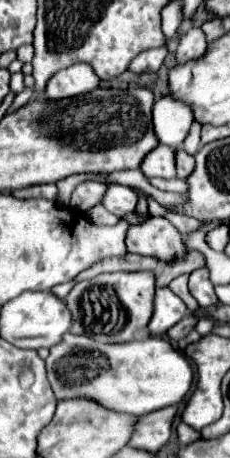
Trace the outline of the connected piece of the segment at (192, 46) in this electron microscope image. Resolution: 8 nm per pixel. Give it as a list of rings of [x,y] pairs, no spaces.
[[[199,27],[189,29],[187,35],[181,37],[181,47],[177,49],[177,63],[187,63],[191,59],[197,59],[205,53],[207,49],[207,41],[205,35]]]

